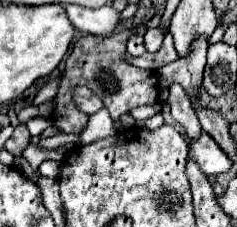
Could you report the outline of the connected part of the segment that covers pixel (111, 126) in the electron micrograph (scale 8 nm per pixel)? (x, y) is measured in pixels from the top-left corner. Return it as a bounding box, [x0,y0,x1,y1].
[81,107,121,145]

